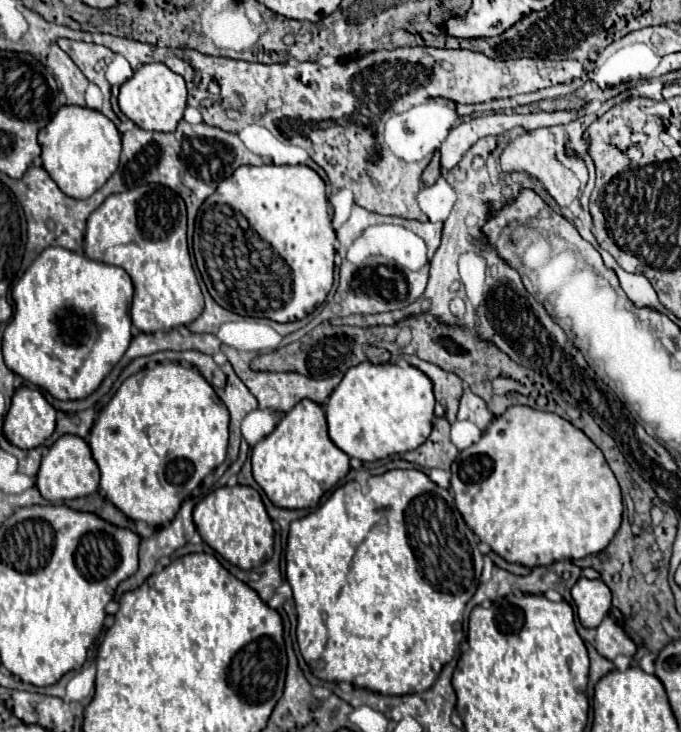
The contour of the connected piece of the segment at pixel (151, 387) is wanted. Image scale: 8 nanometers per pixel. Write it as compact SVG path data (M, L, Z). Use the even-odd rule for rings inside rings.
M164 362L156 368L146 368L132 374L120 384L112 400L98 414L88 436L92 458L100 468L100 490L106 500L110 500L126 518L134 522L142 520L152 528L170 524L184 498L200 486L204 476L224 462L228 422L228 408L197 369L180 366L178 362Z

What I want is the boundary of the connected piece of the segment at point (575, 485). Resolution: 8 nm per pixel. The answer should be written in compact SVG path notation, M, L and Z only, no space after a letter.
M510 406L502 416L498 416L490 426L488 430L484 432L484 436L474 442L470 448L466 450L460 450L460 454L456 456L456 460L452 462L452 478L450 478L450 488L454 490L454 500L458 504L458 510L462 512L462 518L466 520L466 524L472 528L472 532L480 538L480 542L486 542L500 558L504 558L506 562L512 562L512 564L522 564L522 566L528 566L528 568L534 568L534 566L548 566L548 564L554 564L562 558L568 558L568 560L578 560L578 558L586 558L586 556L592 556L592 554L598 554L602 552L610 540L614 538L614 534L618 532L620 528L620 522L622 522L622 512L624 512L624 506L622 506L622 494L620 494L620 486L618 486L618 480L614 476L614 472L610 470L604 454L598 450L598 446L578 428L574 428L568 420L560 418L558 414L552 414L552 412L542 412L542 410L534 410L534 408L528 408L528 406Z

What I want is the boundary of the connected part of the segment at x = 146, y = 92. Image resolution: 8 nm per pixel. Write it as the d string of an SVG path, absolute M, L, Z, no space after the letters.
M162 62L144 64L142 68L134 70L134 76L126 80L126 84L120 86L118 102L120 102L120 110L142 130L174 132L186 108L186 84L182 76L172 72Z

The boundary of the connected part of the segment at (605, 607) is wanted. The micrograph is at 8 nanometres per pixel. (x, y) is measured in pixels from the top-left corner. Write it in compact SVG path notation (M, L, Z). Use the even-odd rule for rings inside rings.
M580 578L572 588L572 598L574 596L580 624L586 628L596 628L610 612L612 594L602 580Z

